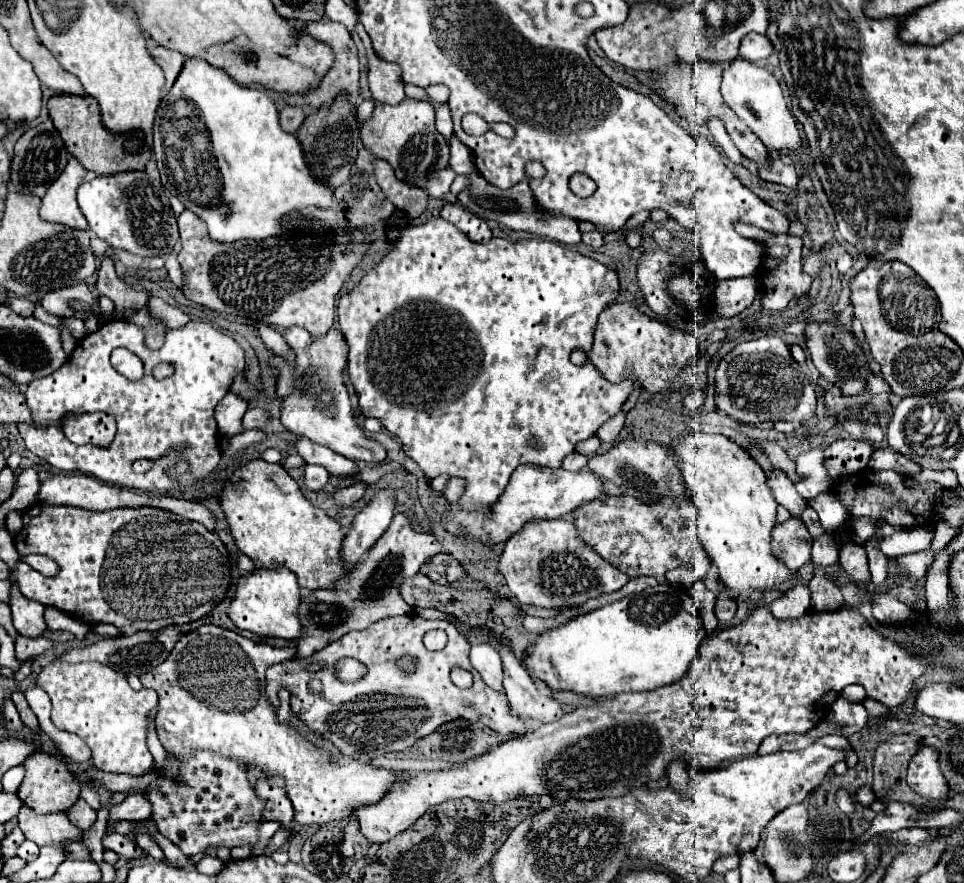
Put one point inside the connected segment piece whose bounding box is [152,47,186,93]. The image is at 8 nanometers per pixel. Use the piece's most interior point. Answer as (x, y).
(171, 62)

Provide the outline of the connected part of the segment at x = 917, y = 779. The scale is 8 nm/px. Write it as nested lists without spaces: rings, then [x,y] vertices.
[[[926,745],[922,747],[908,763],[908,785],[910,789],[918,795],[918,797],[926,797],[928,801],[936,801],[936,799],[948,799],[948,783],[940,771],[940,751],[932,745]]]

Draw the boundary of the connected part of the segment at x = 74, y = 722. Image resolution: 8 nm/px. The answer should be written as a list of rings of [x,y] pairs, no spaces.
[[[54,661],[38,673],[36,685],[42,687],[52,701],[52,723],[62,731],[78,735],[90,747],[96,769],[128,775],[144,775],[152,769],[144,717],[158,705],[156,691],[146,687],[134,691],[122,673],[96,661]]]

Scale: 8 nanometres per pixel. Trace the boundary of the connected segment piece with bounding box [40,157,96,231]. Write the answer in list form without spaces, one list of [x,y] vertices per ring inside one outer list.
[[[74,157],[68,161],[64,173],[50,185],[46,195],[42,197],[40,217],[44,221],[62,223],[66,227],[86,231],[88,223],[84,215],[80,213],[80,207],[76,205],[76,185],[80,185],[82,179],[96,177],[88,169],[84,169]]]

